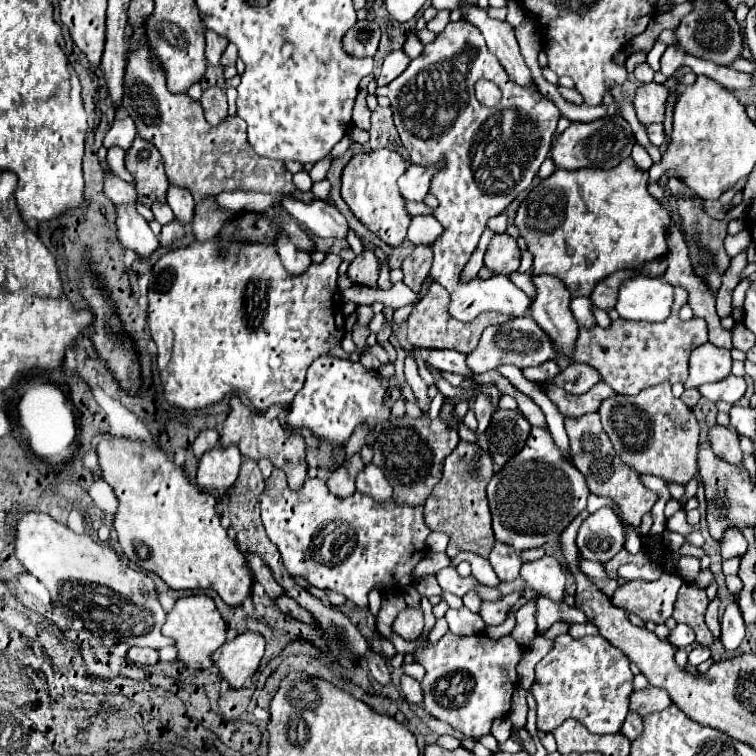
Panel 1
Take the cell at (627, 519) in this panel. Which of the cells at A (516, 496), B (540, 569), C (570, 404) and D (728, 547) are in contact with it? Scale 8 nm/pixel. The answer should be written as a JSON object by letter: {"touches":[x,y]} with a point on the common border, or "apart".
{"A":{"touches":[583,476]},"B":"apart","C":{"touches":[580,415]},"D":"apart"}

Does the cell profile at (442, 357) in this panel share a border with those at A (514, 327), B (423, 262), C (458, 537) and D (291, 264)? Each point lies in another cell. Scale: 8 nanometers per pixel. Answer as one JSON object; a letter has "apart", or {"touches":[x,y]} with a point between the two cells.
{"A":{"touches":[468,365]},"B":"apart","C":"apart","D":"apart"}

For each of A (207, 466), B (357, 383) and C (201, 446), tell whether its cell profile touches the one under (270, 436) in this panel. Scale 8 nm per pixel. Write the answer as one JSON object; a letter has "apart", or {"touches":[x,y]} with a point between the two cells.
{"A":{"touches":[232,444]},"B":{"touches":[292,429]},"C":{"touches":[219,435]}}

